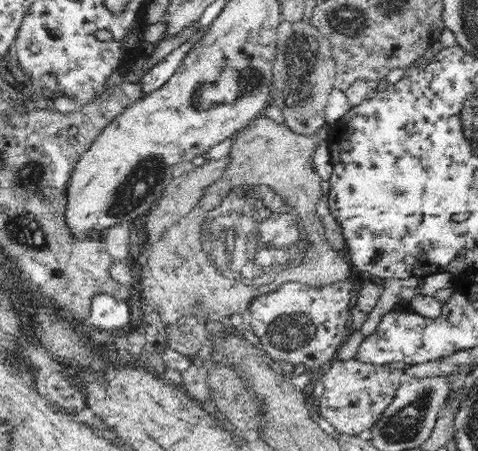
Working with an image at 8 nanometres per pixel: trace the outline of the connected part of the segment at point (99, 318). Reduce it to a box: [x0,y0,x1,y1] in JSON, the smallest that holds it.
[90,294,135,335]

